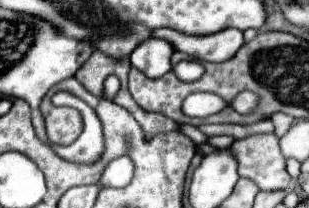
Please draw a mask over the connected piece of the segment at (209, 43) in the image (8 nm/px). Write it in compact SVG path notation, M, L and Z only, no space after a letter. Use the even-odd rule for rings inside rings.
M157 28L151 34L153 38L165 38L173 44L175 50L189 54L195 60L205 62L225 62L237 54L243 44L243 32L237 28L221 30L213 36L185 36L169 28Z

